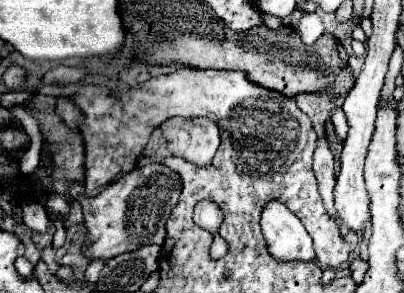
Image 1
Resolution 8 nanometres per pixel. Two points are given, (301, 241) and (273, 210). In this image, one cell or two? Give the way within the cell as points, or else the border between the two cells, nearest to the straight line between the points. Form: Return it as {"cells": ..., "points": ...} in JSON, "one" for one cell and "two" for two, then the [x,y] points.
{"cells":"one","points":[[298,230]]}

